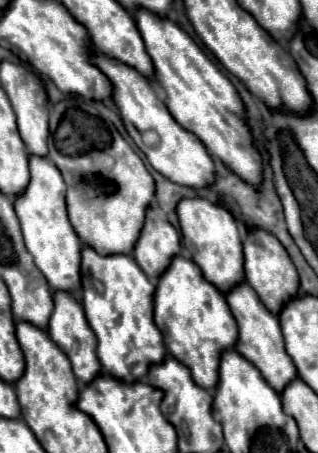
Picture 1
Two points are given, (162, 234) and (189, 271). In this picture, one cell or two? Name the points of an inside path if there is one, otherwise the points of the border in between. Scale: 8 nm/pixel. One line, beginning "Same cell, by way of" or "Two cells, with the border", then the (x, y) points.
Two cells, with the border (156, 282), (158, 281), (158, 277), (161, 277), (162, 273), (165, 272), (166, 267), (170, 265), (171, 258), (182, 254)

